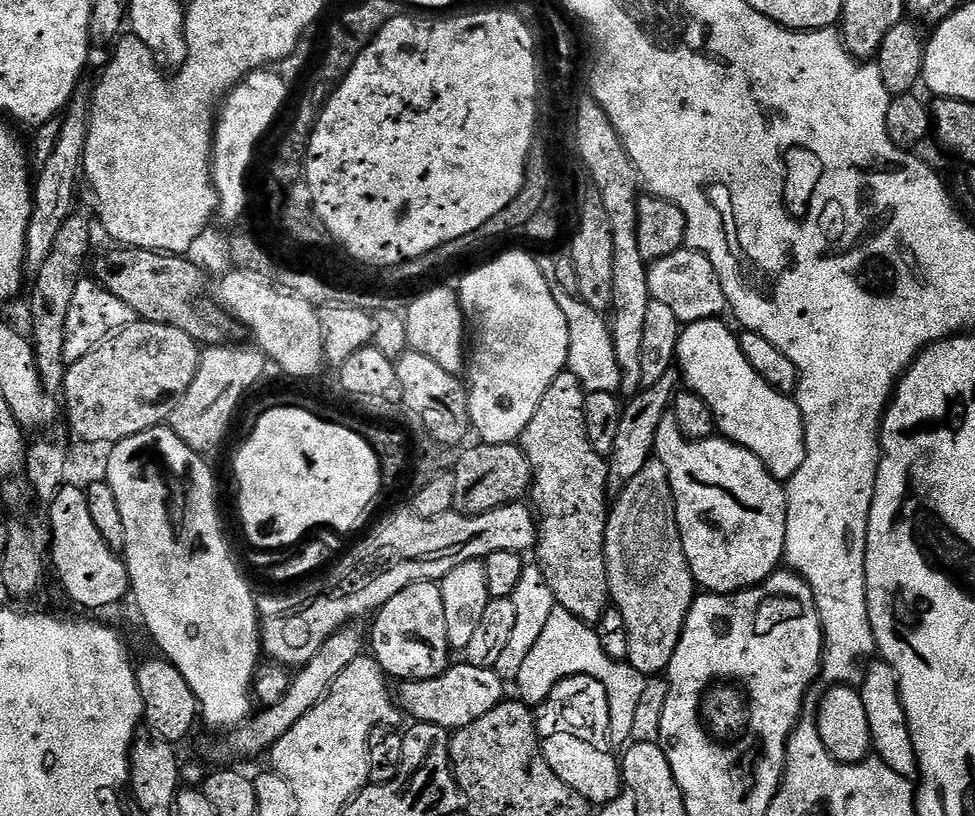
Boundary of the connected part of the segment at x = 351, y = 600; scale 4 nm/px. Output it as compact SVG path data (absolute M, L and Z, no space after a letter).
M524 502L486 510L486 514L477 516L464 516L455 510L438 514L438 518L418 518L418 514L410 510L392 512L373 526L372 533L353 552L345 551L333 563L332 569L312 582L309 588L293 596L259 597L263 655L289 669L299 669L322 650L324 643L339 628L379 612L398 590L420 580L439 582L454 570L454 566L484 560L498 550L531 553L536 547L537 535L537 513Z

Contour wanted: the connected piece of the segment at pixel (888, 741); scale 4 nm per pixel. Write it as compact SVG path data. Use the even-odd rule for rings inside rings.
M876 658L864 669L864 678L859 685L858 691L862 698L862 706L866 706L866 718L870 721L870 738L872 739L872 752L882 763L887 771L894 776L900 776L909 782L915 781L920 775L918 766L918 754L914 750L914 738L910 738L910 726L906 718L906 710L902 706L900 697L900 683L896 677L896 672L883 658Z

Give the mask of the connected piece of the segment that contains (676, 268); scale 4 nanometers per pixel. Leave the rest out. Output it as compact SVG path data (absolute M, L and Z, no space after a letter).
M687 246L674 254L666 254L666 258L651 261L648 281L652 299L664 303L679 318L681 325L699 320L715 320L723 317L723 312L728 308L728 299L722 290L718 270L710 266L710 258L701 252L693 252Z

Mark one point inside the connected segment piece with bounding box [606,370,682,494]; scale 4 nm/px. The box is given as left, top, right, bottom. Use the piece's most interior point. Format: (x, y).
(636, 444)

